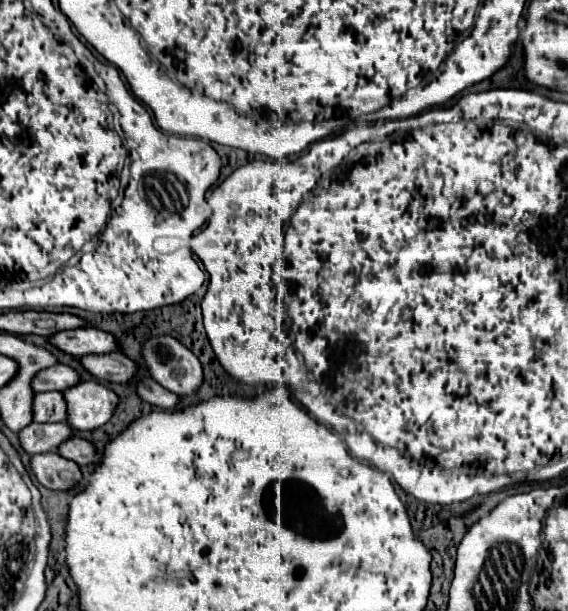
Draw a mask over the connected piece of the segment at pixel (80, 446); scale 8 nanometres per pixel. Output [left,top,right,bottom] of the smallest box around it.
[58,438,98,466]

